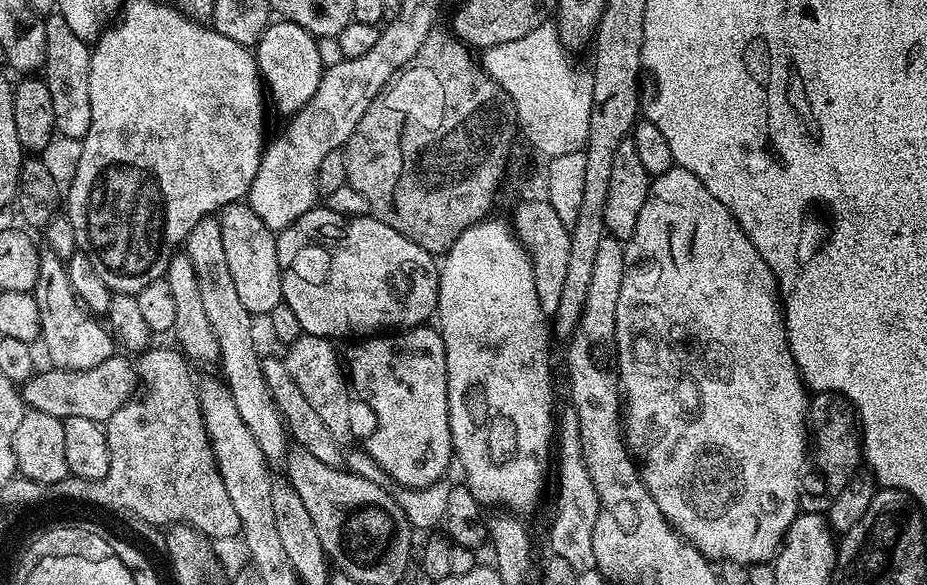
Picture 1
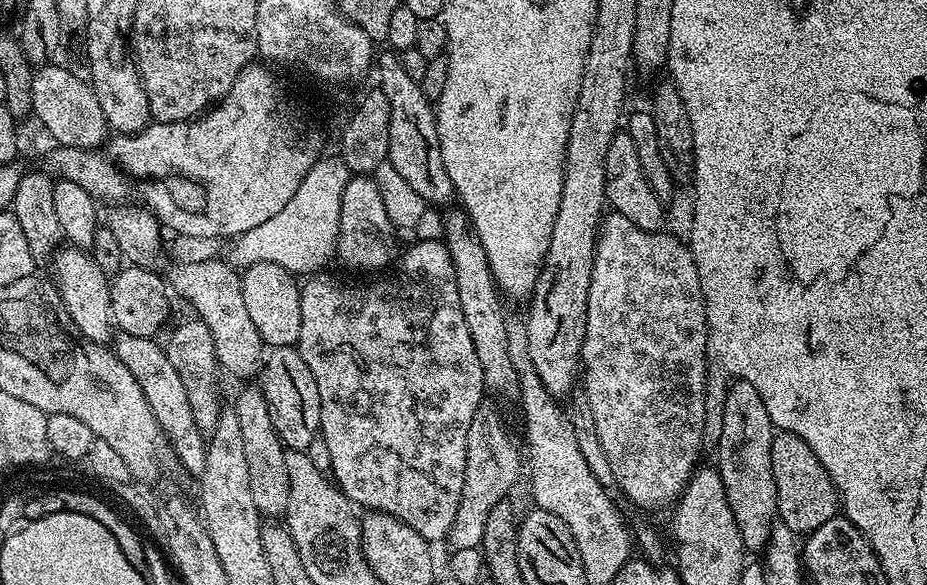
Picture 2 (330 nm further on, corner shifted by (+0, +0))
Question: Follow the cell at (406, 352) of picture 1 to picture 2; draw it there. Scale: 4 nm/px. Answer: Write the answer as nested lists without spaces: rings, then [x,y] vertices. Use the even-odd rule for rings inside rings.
[[[417,239],[413,243],[405,252],[403,249],[399,253],[394,267],[384,274],[389,276],[384,276],[381,280],[368,278],[365,284],[355,284],[352,280],[343,280],[340,276],[331,276],[324,271],[305,279],[308,281],[303,281],[300,289],[302,330],[298,334],[295,347],[300,349],[302,362],[310,366],[310,374],[314,374],[314,382],[318,382],[320,432],[326,447],[330,450],[332,463],[330,472],[340,491],[352,501],[353,505],[361,509],[364,507],[364,510],[379,510],[390,514],[406,522],[414,530],[418,530],[418,534],[422,534],[424,540],[437,542],[436,540],[443,541],[447,537],[450,526],[454,524],[454,514],[458,514],[458,502],[462,494],[462,482],[466,470],[466,430],[470,430],[470,422],[477,408],[481,407],[483,400],[480,399],[486,396],[486,389],[484,367],[478,360],[478,350],[474,350],[474,338],[470,338],[466,318],[462,318],[462,306],[458,298],[458,286],[450,250],[445,246],[443,239],[430,241]]]

